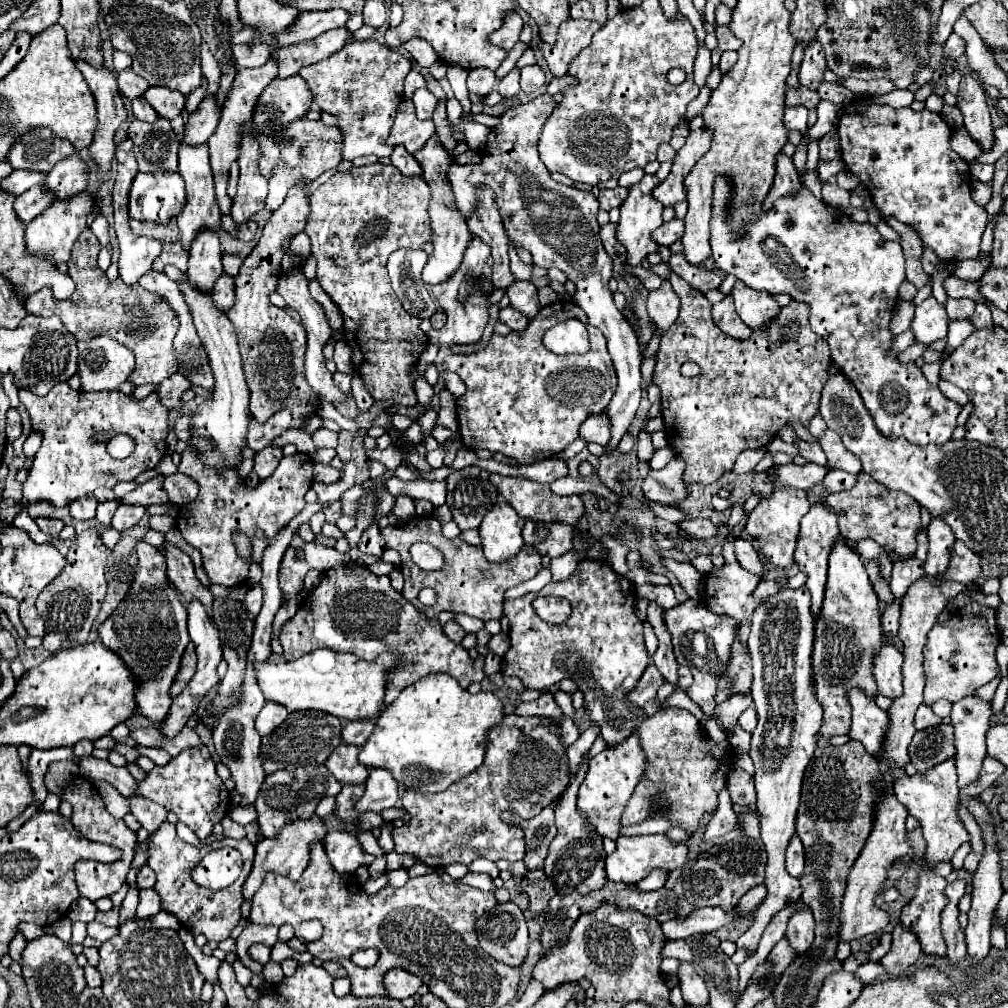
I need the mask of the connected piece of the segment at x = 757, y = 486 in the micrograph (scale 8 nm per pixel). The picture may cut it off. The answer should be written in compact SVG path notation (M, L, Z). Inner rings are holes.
M756 473L754 483L752 483L752 491L754 491L754 493L760 493L762 499L770 497L770 493L774 491L774 487L766 481L766 473Z

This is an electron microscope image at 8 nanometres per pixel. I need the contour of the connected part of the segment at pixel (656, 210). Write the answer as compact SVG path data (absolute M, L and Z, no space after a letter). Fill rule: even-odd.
M644 175L642 181L638 181L636 185L630 187L630 193L628 193L626 201L620 207L620 223L618 223L616 237L628 249L628 263L630 265L638 265L638 263L644 261L644 257L648 253L658 251L658 245L652 241L652 231L662 225L662 209L664 209L652 197L652 189L658 183L660 183L660 179L656 175Z

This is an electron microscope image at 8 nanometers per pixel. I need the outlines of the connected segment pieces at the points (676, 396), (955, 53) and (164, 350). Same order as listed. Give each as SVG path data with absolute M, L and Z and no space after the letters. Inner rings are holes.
M668 263L650 265L650 271L670 281L680 297L680 315L660 341L654 383L662 391L668 443L686 461L686 483L714 483L722 473L732 471L742 451L766 447L782 427L792 423L810 425L830 367L828 343L810 329L810 307L792 301L766 329L756 329L746 341L734 341L712 321L706 297L678 277ZM686 361L698 363L702 375L682 377L680 367Z
M952 33L944 45L944 53L946 57L952 57L952 59L958 59L966 53L966 41L962 41L962 37L958 37L956 33Z
M84 229L74 243L68 261L68 275L76 283L74 295L66 301L58 301L52 297L50 289L40 289L38 293L34 293L34 297L26 299L28 313L40 317L58 315L80 341L106 335L126 345L136 355L136 369L130 375L130 381L134 385L160 383L178 371L178 361L174 357L174 337L180 325L178 315L174 313L174 309L170 309L170 305L166 305L166 301L162 301L162 297L150 293L148 289L142 289L140 285L126 285L120 277L110 281L106 277L106 271L102 271L96 263L98 251L98 239L94 237L94 233L90 233L90 229Z

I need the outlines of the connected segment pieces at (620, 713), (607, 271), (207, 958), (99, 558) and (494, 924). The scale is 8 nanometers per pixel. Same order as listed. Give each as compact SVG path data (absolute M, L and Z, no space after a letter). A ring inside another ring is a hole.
M582 559L578 563L578 571L570 579L550 581L538 593L526 593L518 599L504 601L504 615L510 619L510 649L502 659L502 673L516 675L528 689L532 687L537 690L542 690L542 687L552 687L554 683L566 677L574 677L578 689L586 695L586 707L588 707L586 711L590 713L592 723L602 729L600 735L606 739L608 747L624 741L640 725L640 721L644 721L640 707L626 701L624 695L636 687L636 681L640 679L640 675L650 663L642 637L642 625L634 613L634 605L636 605L634 585L624 575L618 575L608 561ZM538 595L558 595L568 599L572 603L570 619L562 625L550 625L542 621L532 609L532 599Z
M548 93L534 97L532 101L512 107L500 117L500 125L490 129L486 149L482 151L482 163L478 165L458 165L454 163L448 171L448 181L452 183L456 195L456 207L470 215L476 209L474 187L490 185L496 191L496 203L506 227L506 233L514 243L526 247L532 253L532 261L544 269L556 267L568 275L570 281L576 283L576 303L588 315L590 325L598 327L608 339L608 351L614 361L614 369L618 375L618 389L606 407L606 413L612 421L612 439L608 443L608 451L620 443L622 435L628 431L642 393L642 351L634 333L634 327L626 317L616 309L612 301L612 291L608 289L608 281L612 277L612 261L606 253L602 239L598 237L598 199L590 191L578 191L574 187L556 183L550 177L550 171L540 161L538 155L538 137L542 133L542 125L554 111L556 103Z
M182 927L178 933L180 933L180 939L184 941L186 951L188 951L188 953L190 953L190 957L196 961L196 965L198 965L200 973L206 977L206 981L214 983L214 981L216 981L216 973L218 973L221 961L216 959L214 955L204 955L204 953L202 953L202 949L198 949L198 947L196 947L194 937L192 937L184 927Z
M96 529L84 531L82 535L76 537L74 545L70 547L70 551L66 555L66 559L68 559L66 569L38 595L36 609L46 623L44 649L48 649L50 653L56 653L60 649L62 641L72 641L72 645L86 643L92 623L106 597L104 567L106 567L106 559L110 553L112 551L102 543L100 533Z
M496 905L476 923L480 947L496 961L520 967L528 955L528 925L518 905Z

